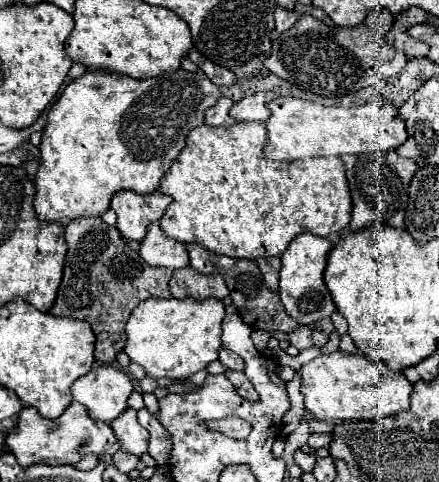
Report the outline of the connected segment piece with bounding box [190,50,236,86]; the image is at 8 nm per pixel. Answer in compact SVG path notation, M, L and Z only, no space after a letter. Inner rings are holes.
M190 50L190 60L194 64L198 64L208 74L208 78L212 78L212 82L216 82L216 86L230 86L236 80L236 76L230 70L226 70L222 66L216 66L208 58L204 58L198 50Z

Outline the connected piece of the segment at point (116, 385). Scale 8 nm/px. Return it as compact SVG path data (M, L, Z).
M102 364L74 382L72 396L76 402L86 406L92 418L100 418L102 422L110 424L128 408L126 400L132 390L132 382L124 370Z

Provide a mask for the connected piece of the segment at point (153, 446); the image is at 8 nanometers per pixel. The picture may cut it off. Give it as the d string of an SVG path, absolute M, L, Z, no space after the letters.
M146 408L138 410L138 422L150 434L148 453L154 458L158 466L166 466L172 449L172 441L168 432Z

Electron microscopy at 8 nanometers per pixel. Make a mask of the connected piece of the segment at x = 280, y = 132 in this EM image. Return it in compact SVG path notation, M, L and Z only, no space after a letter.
M398 76L386 78L384 96L379 96L373 87L360 88L342 96L338 104L352 106L322 106L300 98L276 98L268 102L270 118L266 122L268 142L264 154L272 160L300 160L314 156L340 156L340 154L370 154L394 150L406 142L406 124L398 114L398 108L408 98L408 86L398 82Z

